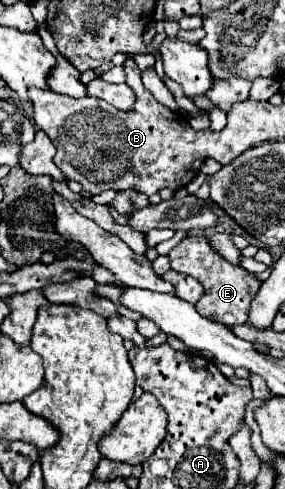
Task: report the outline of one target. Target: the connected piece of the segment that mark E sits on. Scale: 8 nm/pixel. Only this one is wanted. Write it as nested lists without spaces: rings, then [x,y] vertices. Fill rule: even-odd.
[[[189,235],[185,237],[177,247],[173,247],[169,251],[171,257],[171,269],[173,271],[181,271],[187,273],[191,277],[195,277],[197,281],[201,281],[201,285],[205,287],[203,297],[197,301],[197,311],[207,317],[213,319],[217,323],[223,323],[227,327],[231,325],[243,325],[247,321],[247,313],[249,313],[249,303],[255,297],[255,293],[261,287],[261,281],[257,281],[251,273],[247,273],[245,269],[231,265],[223,255],[219,255],[209,239],[205,235]]]

